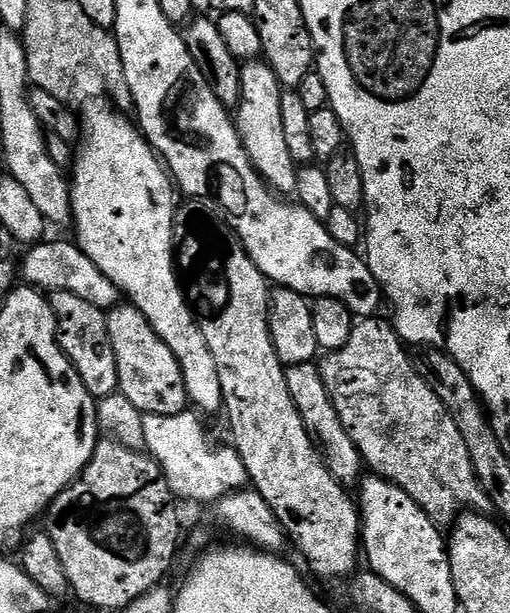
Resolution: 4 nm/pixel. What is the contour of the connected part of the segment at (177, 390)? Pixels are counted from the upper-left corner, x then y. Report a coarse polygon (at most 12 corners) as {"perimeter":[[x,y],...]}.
{"perimeter":[[136,306],[106,311],[118,393],[143,415],[189,406],[181,364]]}

